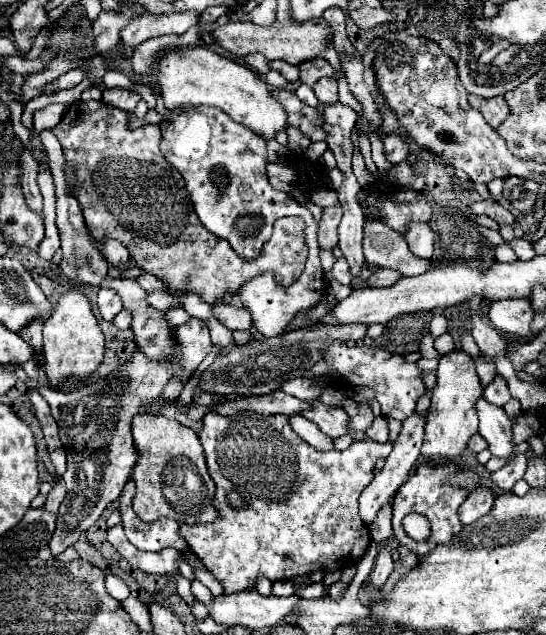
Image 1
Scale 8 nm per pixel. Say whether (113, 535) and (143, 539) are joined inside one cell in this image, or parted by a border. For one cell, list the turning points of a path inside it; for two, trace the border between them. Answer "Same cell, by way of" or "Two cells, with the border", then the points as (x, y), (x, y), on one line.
Two cells, with the border (120, 524), (124, 527), (127, 539), (137, 549), (140, 549), (142, 552), (157, 552), (163, 549), (176, 549), (182, 550), (182, 552), (184, 552)

